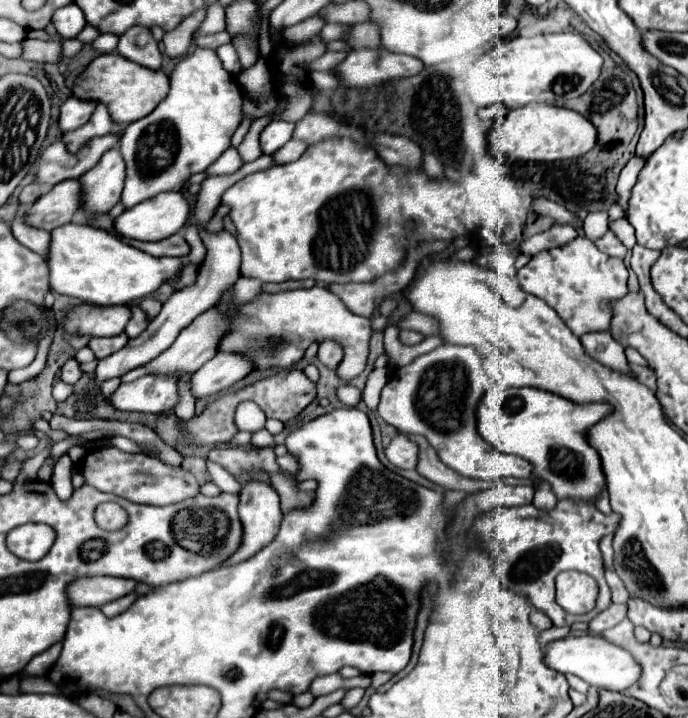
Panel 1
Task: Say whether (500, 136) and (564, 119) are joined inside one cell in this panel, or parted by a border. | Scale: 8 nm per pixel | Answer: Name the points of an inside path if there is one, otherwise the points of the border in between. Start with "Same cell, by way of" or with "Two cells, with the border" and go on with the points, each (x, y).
Same cell, by way of (503, 135), (521, 124)

